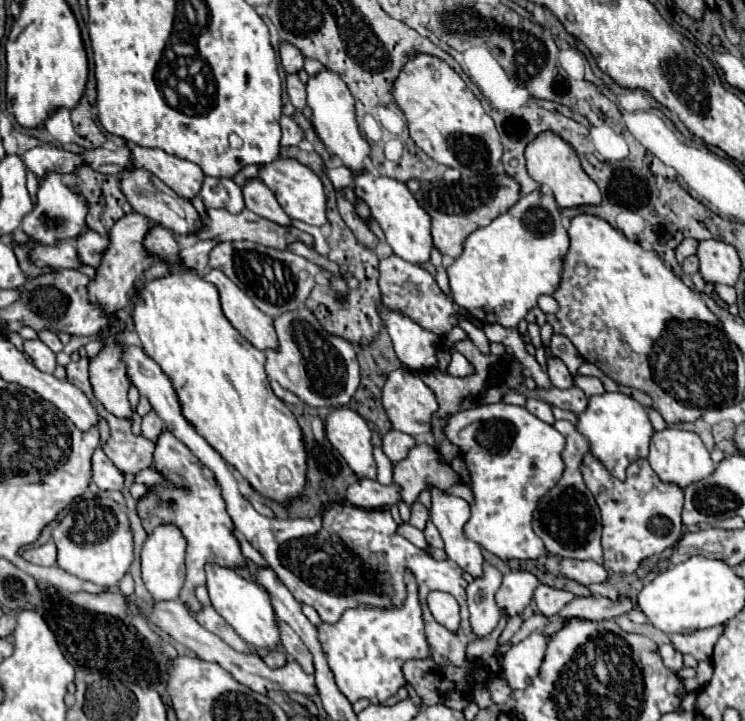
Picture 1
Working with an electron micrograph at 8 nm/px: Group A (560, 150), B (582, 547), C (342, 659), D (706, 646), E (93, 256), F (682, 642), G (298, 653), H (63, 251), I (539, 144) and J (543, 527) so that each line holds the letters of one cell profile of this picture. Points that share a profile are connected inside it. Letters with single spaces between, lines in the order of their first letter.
A I
B J
C
D F
E
G
H

